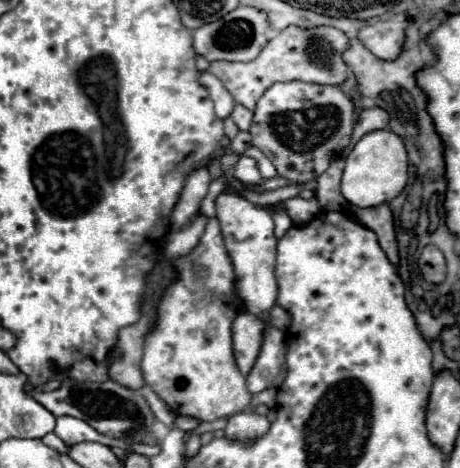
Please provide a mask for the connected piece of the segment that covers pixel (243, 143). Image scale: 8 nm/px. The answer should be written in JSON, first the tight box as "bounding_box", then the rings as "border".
{"bounding_box":[231,132,251,156],"border":[[[237,132],[237,136],[231,142],[231,152],[237,156],[243,156],[243,152],[251,146],[251,134],[249,132]]]}

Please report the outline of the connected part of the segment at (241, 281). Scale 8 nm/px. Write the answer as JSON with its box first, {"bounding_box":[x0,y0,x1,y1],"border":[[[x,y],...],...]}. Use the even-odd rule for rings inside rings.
{"bounding_box":[215,190,277,318],"border":[[[223,190],[215,200],[217,220],[221,224],[221,234],[231,240],[229,244],[229,256],[235,266],[237,276],[237,294],[243,300],[243,306],[249,314],[255,314],[259,318],[267,318],[269,310],[275,306],[277,298],[277,284],[275,284],[275,244],[277,238],[273,234],[273,218],[271,212],[263,206],[257,206],[243,198],[241,194],[233,190]]]}

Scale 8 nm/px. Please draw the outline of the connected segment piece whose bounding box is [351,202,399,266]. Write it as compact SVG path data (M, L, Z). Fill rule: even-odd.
M387 202L371 208L357 208L351 206L351 212L355 220L359 220L363 226L371 228L379 236L379 244L383 252L387 254L389 262L399 266L399 248L397 248L397 234L395 234L395 222L393 222L393 212Z

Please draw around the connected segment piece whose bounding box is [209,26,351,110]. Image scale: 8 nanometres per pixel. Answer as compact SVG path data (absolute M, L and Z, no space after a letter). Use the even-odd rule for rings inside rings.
M287 26L273 40L267 42L265 50L255 60L251 62L227 62L227 60L211 62L209 72L223 82L223 86L233 94L237 104L249 110L255 110L257 100L275 82L303 80L303 82L313 82L313 84L341 86L351 72L347 62L343 60L343 54L349 48L351 48L351 40L345 36L345 32L333 26L313 26L313 28Z

